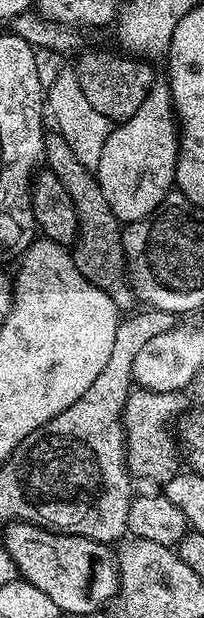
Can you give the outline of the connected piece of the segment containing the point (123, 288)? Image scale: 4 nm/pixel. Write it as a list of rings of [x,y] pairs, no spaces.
[[[61,133],[60,135],[46,134],[44,166],[51,173],[55,173],[55,177],[59,177],[59,181],[63,181],[63,189],[67,189],[67,193],[71,196],[71,202],[75,205],[77,238],[72,244],[71,254],[79,273],[83,273],[83,277],[87,277],[87,281],[91,281],[96,287],[106,291],[117,308],[132,308],[135,296],[127,278],[123,241],[121,240],[123,227],[107,203],[107,198],[103,195],[103,189],[100,187],[100,181],[96,174],[88,171],[80,163],[79,158],[72,151],[68,138]]]

